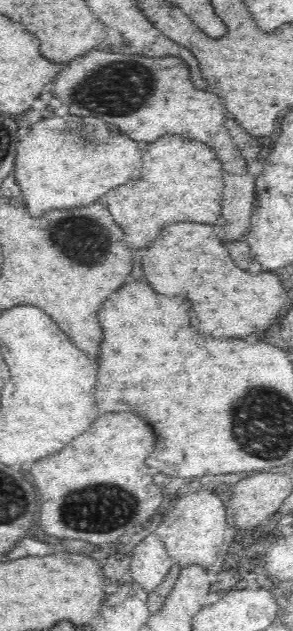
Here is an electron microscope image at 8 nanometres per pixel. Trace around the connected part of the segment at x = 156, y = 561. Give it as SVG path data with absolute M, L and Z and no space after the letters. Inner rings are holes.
M151 533L140 541L132 551L132 581L141 584L147 593L159 587L175 563L165 549L165 544L155 533Z

